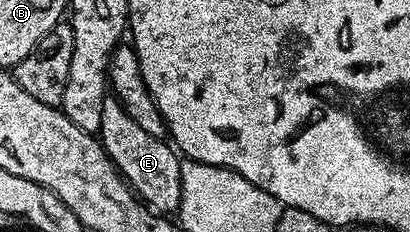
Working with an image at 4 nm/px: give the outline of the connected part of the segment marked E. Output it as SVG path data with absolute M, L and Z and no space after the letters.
M107 96L103 100L103 116L99 120L99 141L109 159L129 183L134 194L162 215L173 216L181 208L181 164L178 151L165 138L156 138L143 132L123 108L118 98Z

